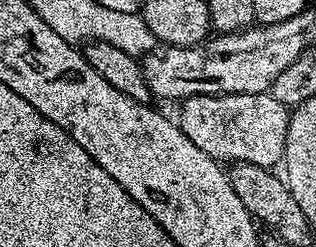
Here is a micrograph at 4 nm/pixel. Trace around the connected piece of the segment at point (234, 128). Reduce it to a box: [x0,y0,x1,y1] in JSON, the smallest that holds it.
[177,91,291,169]

